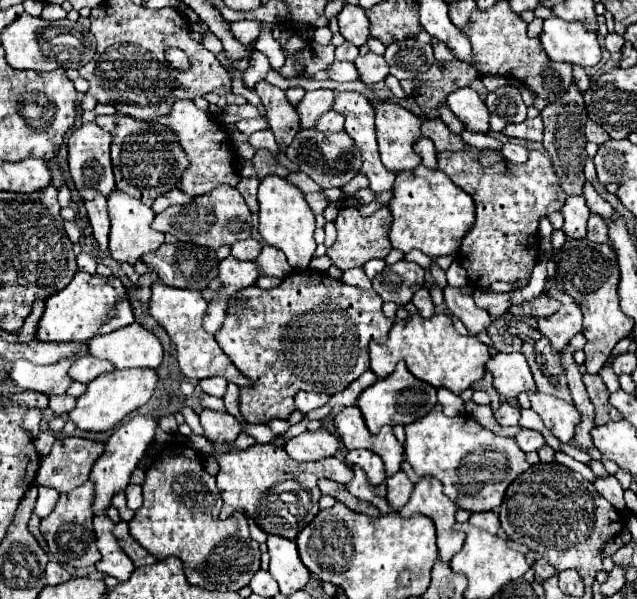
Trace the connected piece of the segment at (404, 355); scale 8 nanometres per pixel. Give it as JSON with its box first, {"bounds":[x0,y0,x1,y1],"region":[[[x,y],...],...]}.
{"bounds":[370,315,490,395],"region":[[[410,315],[410,319],[404,325],[404,319],[396,321],[390,329],[390,337],[386,343],[370,343],[370,361],[372,371],[378,377],[386,377],[394,371],[396,363],[400,359],[406,361],[406,367],[412,371],[414,377],[420,381],[426,381],[430,385],[446,387],[454,395],[460,395],[464,389],[468,389],[472,383],[480,381],[484,377],[484,365],[490,359],[488,347],[478,341],[476,337],[462,337],[454,331],[450,315],[432,315],[430,319],[416,315]]]}

